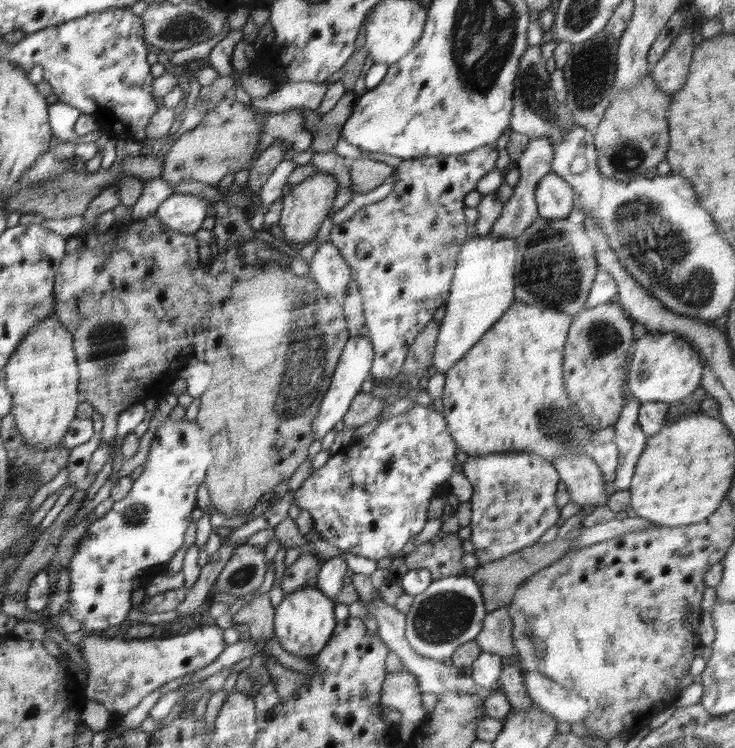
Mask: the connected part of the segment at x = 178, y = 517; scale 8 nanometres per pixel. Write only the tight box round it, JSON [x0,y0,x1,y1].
[65,417,214,633]

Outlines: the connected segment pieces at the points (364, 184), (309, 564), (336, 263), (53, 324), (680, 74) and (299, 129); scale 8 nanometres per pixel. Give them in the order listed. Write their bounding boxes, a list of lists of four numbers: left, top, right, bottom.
[[348,158,394,194],[280,552,323,595],[309,242,352,301],[5,314,82,450],[650,26,694,98],[256,110,313,156]]

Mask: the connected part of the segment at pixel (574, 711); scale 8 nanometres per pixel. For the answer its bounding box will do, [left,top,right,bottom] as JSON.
[524,672,588,722]

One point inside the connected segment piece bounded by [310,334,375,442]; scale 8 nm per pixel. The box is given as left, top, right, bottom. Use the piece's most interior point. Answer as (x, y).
(354, 366)

